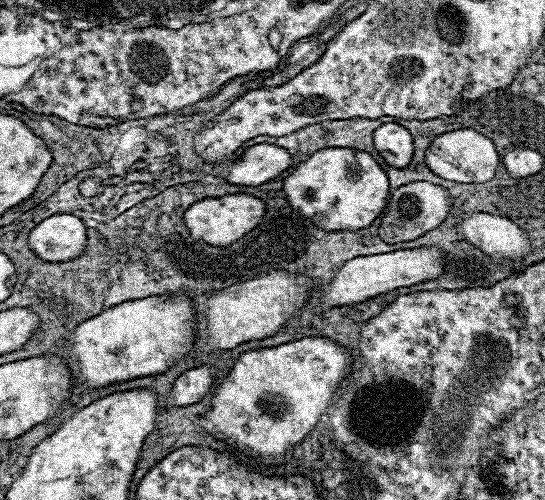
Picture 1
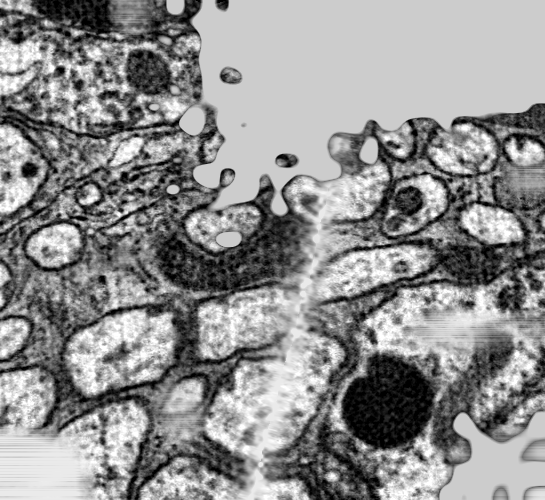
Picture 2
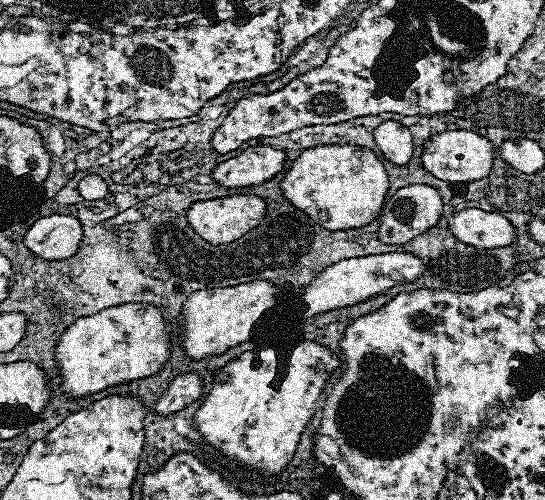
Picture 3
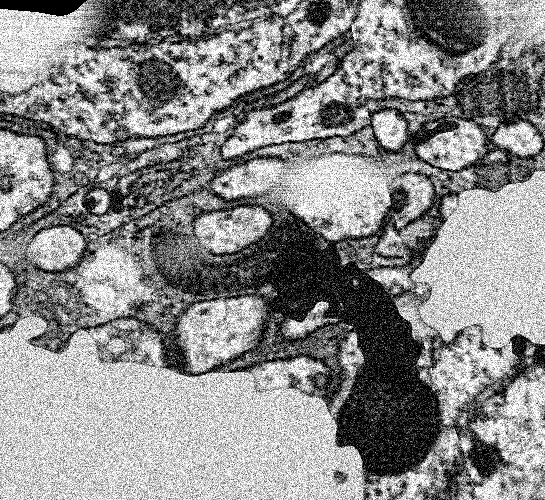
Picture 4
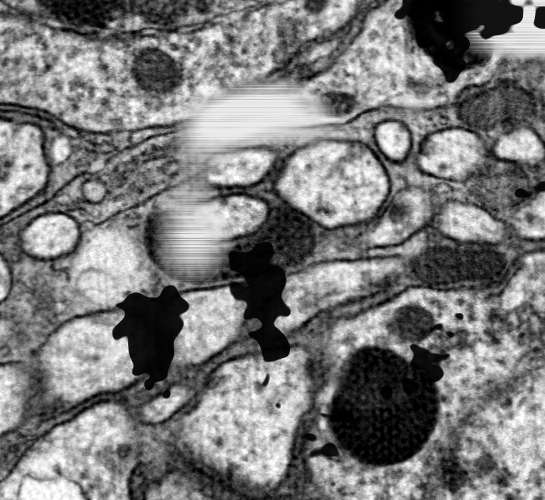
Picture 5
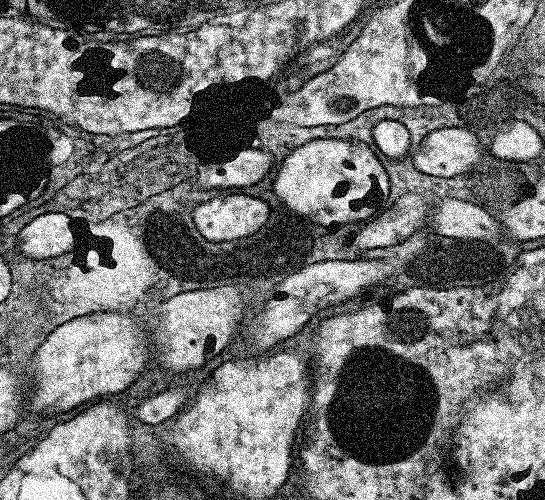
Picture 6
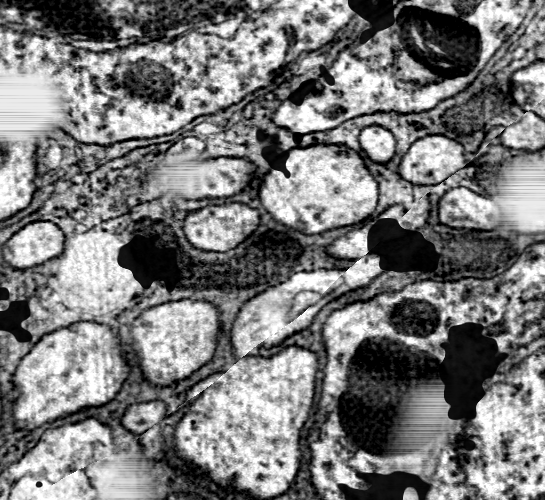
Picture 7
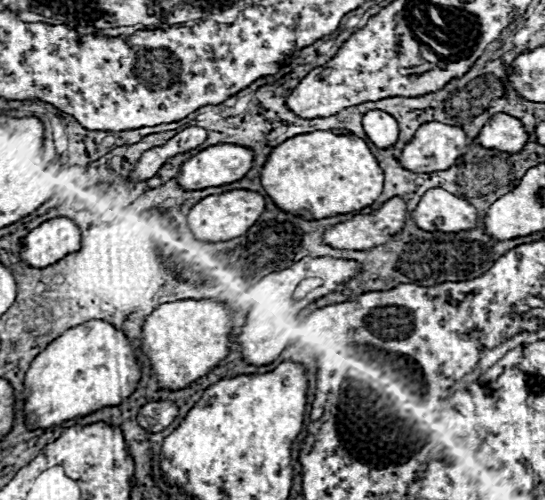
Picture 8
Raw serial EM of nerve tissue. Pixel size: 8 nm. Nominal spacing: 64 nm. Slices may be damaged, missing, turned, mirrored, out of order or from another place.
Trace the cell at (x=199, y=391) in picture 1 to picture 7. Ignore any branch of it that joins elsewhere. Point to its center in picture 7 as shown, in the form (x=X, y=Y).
(x=139, y=419)

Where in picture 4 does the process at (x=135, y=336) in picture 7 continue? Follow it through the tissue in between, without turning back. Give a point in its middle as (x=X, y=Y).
(x=211, y=334)

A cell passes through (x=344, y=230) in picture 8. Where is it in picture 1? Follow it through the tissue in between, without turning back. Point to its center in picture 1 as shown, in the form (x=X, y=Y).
(x=416, y=208)

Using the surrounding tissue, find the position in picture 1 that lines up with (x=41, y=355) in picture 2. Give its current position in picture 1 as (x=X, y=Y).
(x=43, y=347)

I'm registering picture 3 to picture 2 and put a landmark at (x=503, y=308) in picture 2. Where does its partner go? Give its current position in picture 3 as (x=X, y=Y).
(x=501, y=316)

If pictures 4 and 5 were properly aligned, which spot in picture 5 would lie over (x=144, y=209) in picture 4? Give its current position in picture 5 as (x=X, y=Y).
(x=140, y=197)

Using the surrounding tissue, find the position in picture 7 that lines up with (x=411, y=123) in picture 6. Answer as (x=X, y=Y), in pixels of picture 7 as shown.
(x=399, y=131)

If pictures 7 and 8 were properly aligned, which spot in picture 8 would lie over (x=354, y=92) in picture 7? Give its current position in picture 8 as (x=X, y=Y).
(x=359, y=79)

